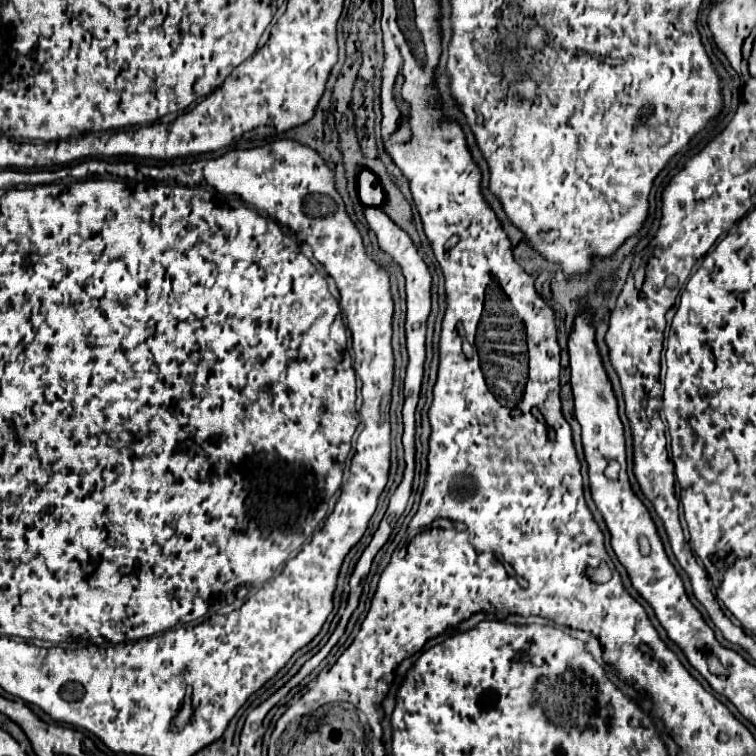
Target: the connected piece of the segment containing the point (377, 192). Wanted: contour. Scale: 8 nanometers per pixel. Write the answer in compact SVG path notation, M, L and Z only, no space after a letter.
M363 168L357 174L357 194L359 194L359 200L367 206L381 206L385 198L377 176L367 168Z

